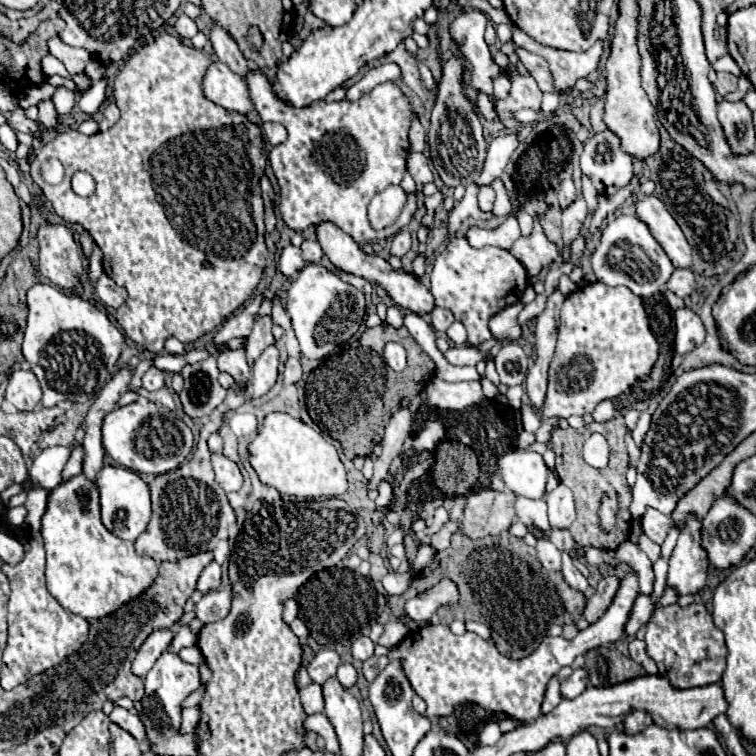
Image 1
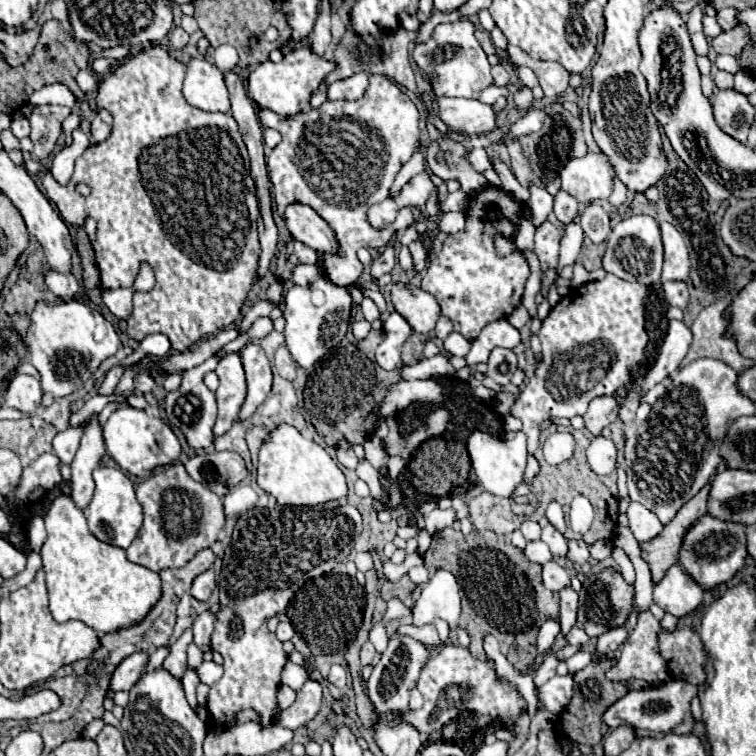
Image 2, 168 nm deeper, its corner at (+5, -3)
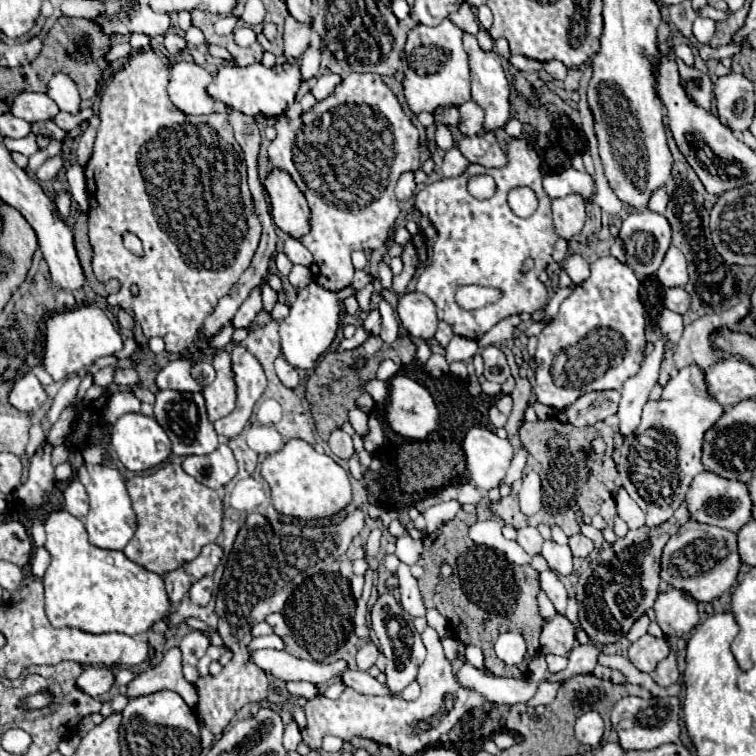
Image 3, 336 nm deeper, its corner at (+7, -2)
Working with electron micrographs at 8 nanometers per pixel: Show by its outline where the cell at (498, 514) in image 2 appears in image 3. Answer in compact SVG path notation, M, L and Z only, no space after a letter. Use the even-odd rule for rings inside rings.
M547 418L547 420L537 420L537 422L523 422L519 430L519 442L525 446L529 452L527 456L527 468L525 472L537 470L541 474L541 486L543 486L543 508L535 516L525 516L521 514L517 506L517 486L513 486L513 492L507 498L501 498L497 504L491 504L491 510L505 522L515 528L521 528L523 524L559 524L567 536L579 534L579 524L575 520L575 512L581 512L583 520L591 520L593 514L599 512L599 506L611 492L605 488L605 468L603 462L595 462L595 452L591 448L591 440L603 438L603 440L613 440L613 430L605 422L597 422L587 428L575 428L569 422L559 422L557 418ZM555 434L565 434L569 438L569 446L561 450L553 450L547 446L547 440ZM547 512L551 512L551 520L547 520ZM543 520L543 522L541 522Z

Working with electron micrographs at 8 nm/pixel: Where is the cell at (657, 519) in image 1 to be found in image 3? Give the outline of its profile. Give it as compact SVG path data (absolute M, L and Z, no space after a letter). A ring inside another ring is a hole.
M619 488L615 492L615 504L617 504L619 518L623 518L629 528L641 528L645 524L643 510L633 502L633 498L627 494L625 488Z

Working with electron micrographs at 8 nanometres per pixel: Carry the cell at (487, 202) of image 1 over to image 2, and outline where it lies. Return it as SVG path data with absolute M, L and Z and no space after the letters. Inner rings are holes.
M443 135L427 147L427 165L443 181L459 181L463 191L473 197L473 193L477 193L477 189L485 189L489 181L485 179L485 175L473 169L467 153L469 151L461 141L451 141Z

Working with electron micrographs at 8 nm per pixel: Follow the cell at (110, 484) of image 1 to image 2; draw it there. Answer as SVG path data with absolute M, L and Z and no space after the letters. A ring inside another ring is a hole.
M97 467L93 471L93 479L97 487L85 511L89 529L97 539L127 549L143 523L143 507L135 497L135 485L121 469L113 469L113 467Z

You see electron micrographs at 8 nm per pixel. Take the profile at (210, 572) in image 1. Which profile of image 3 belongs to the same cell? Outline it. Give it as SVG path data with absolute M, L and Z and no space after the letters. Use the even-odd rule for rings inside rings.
M205 576L201 580L197 580L191 590L189 590L189 596L191 596L191 602L197 604L197 606L207 606L207 602L211 600L211 592L213 592L213 578L211 576Z

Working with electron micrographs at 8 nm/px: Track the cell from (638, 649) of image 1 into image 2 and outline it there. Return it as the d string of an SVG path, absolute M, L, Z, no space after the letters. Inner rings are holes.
M651 611L639 613L639 623L633 633L627 637L621 649L617 665L607 673L609 679L629 681L645 679L647 683L661 683L667 679L667 665L657 653L657 633L659 621Z

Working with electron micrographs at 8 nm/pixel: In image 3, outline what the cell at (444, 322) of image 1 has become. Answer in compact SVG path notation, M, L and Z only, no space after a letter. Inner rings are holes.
M439 322L439 328L437 328L437 334L435 334L435 340L437 340L443 348L449 344L449 340L451 340L453 336L455 336L455 334L453 334L451 326L449 326L447 322Z

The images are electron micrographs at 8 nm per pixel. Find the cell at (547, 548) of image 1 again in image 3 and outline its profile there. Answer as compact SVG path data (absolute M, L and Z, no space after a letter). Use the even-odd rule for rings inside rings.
M545 570L545 572L541 572L541 588L545 590L549 600L553 602L557 614L563 616L565 608L567 608L567 592L565 592L561 578L553 570Z

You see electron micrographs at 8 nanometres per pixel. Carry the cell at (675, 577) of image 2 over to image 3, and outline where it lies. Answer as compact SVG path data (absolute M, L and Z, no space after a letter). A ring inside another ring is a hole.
M669 588L667 592L659 594L653 610L657 616L657 624L667 636L689 634L699 622L697 602L675 588Z

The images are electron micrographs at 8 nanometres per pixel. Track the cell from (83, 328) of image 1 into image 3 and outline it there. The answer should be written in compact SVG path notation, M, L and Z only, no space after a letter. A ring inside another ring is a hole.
M81 306L67 312L57 312L45 322L45 326L47 326L45 332L47 344L43 366L57 382L69 378L71 374L77 374L79 370L89 368L101 356L111 356L123 350L123 340L117 328L111 324L107 314L97 306Z

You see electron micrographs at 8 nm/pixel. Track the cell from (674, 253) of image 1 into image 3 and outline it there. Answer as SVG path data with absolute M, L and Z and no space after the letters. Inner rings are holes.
M675 246L669 248L663 264L656 272L656 277L665 288L677 288L677 286L687 284L687 280L689 280L687 260L679 248L675 248Z

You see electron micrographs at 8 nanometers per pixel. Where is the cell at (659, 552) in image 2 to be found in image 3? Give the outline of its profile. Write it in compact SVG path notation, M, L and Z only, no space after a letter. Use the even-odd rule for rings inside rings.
M681 504L675 514L657 528L637 528L629 530L627 536L617 538L615 544L605 544L595 560L587 566L587 570L579 576L577 582L577 602L579 602L579 622L587 636L597 644L615 644L627 636L631 626L653 608L657 596L665 592L669 586L659 578L659 560L661 550L667 544L669 536L673 536L679 526L689 520L687 506ZM611 618L621 626L613 628Z

